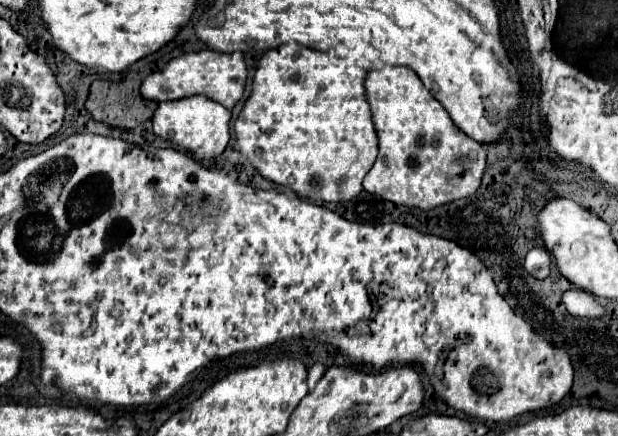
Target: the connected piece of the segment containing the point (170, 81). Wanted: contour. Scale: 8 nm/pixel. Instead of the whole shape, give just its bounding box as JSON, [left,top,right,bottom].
[141,49,247,109]

